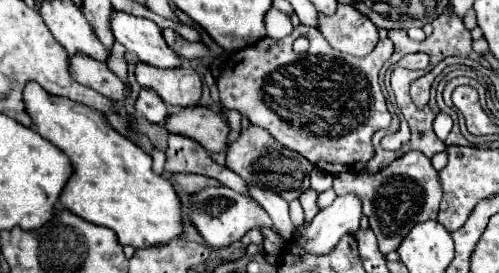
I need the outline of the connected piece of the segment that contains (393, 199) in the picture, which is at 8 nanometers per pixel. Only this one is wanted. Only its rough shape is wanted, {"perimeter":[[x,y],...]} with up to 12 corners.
{"perimeter":[[408,151],[376,175],[338,173],[384,255],[436,219],[438,171]]}

